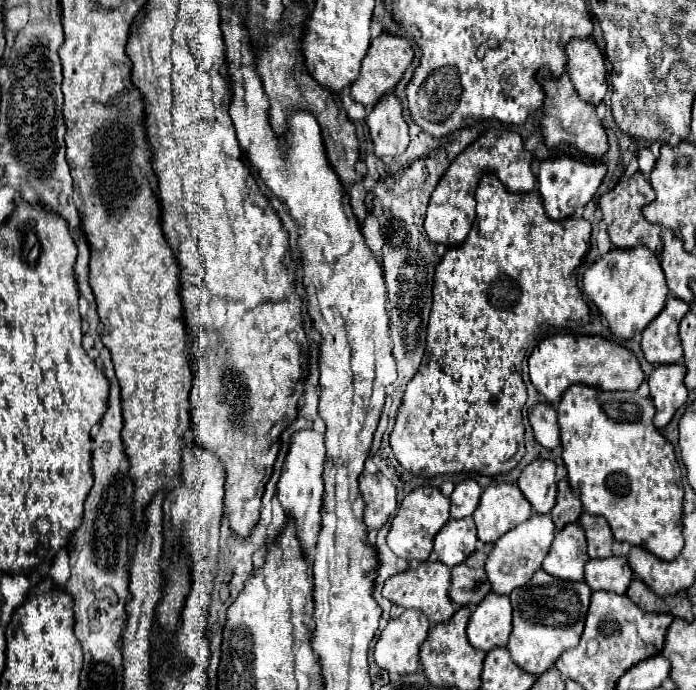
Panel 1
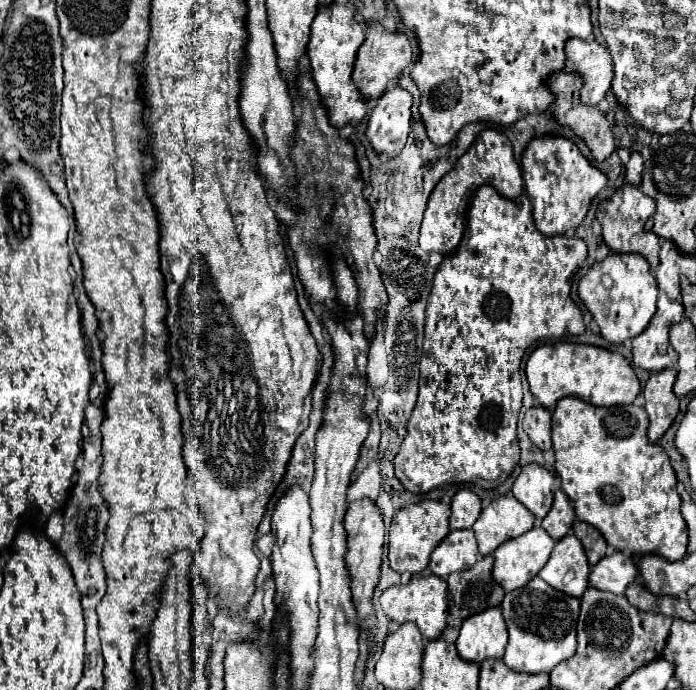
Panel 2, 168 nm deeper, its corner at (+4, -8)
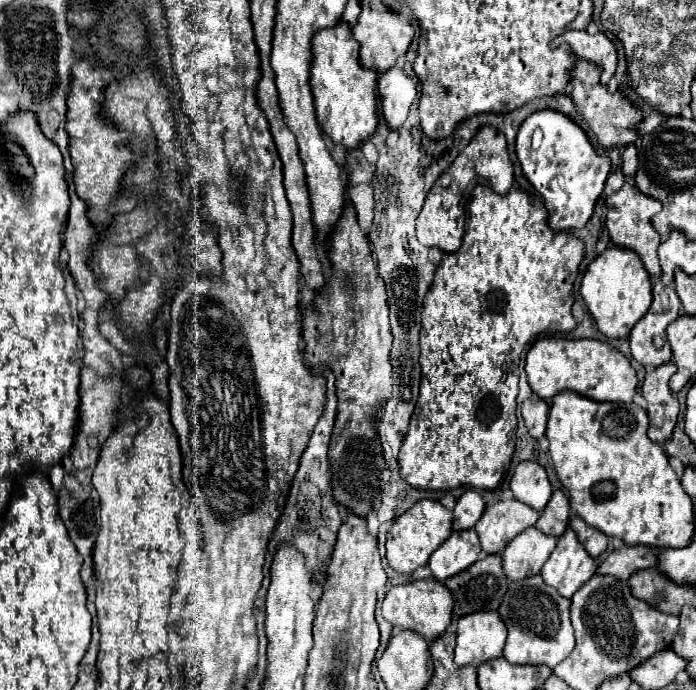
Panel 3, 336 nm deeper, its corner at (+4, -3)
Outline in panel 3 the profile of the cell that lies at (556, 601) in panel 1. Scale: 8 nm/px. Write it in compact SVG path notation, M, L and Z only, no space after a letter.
M541 576L509 582L507 594L499 606L499 616L509 630L503 658L507 658L511 664L545 664L549 668L555 668L575 648L571 600L563 598L555 588L547 586Z

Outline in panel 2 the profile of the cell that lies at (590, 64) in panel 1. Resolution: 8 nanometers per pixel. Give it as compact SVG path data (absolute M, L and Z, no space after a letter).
M571 37L565 45L565 53L573 69L585 81L581 99L589 105L597 105L601 99L605 99L613 79L613 59L609 51L597 41Z

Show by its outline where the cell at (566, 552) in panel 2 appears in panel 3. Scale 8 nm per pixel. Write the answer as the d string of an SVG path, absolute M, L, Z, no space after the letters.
M567 528L557 540L557 548L545 562L541 576L545 584L557 588L565 598L571 598L595 572L595 560L587 556L587 550L579 544L575 532Z

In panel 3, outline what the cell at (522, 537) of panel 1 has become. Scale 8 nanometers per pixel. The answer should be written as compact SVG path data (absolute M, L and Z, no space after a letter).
M535 526L517 534L511 540L511 544L507 544L505 550L501 552L505 576L509 580L517 582L531 574L539 574L545 560L553 552L555 542L557 542L557 538L543 534Z

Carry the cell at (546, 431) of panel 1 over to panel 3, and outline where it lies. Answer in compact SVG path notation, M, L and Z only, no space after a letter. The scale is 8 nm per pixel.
M531 396L523 402L521 406L521 414L525 420L525 426L529 430L529 434L533 438L543 438L545 430L547 430L547 418L549 418L549 404L545 400L541 400L539 396Z

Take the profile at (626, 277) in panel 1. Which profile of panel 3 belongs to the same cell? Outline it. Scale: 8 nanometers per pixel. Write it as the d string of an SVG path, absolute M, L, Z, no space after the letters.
M609 246L587 266L579 292L595 318L597 330L607 338L629 336L631 328L647 314L653 302L653 284L641 258L635 252L619 246Z

